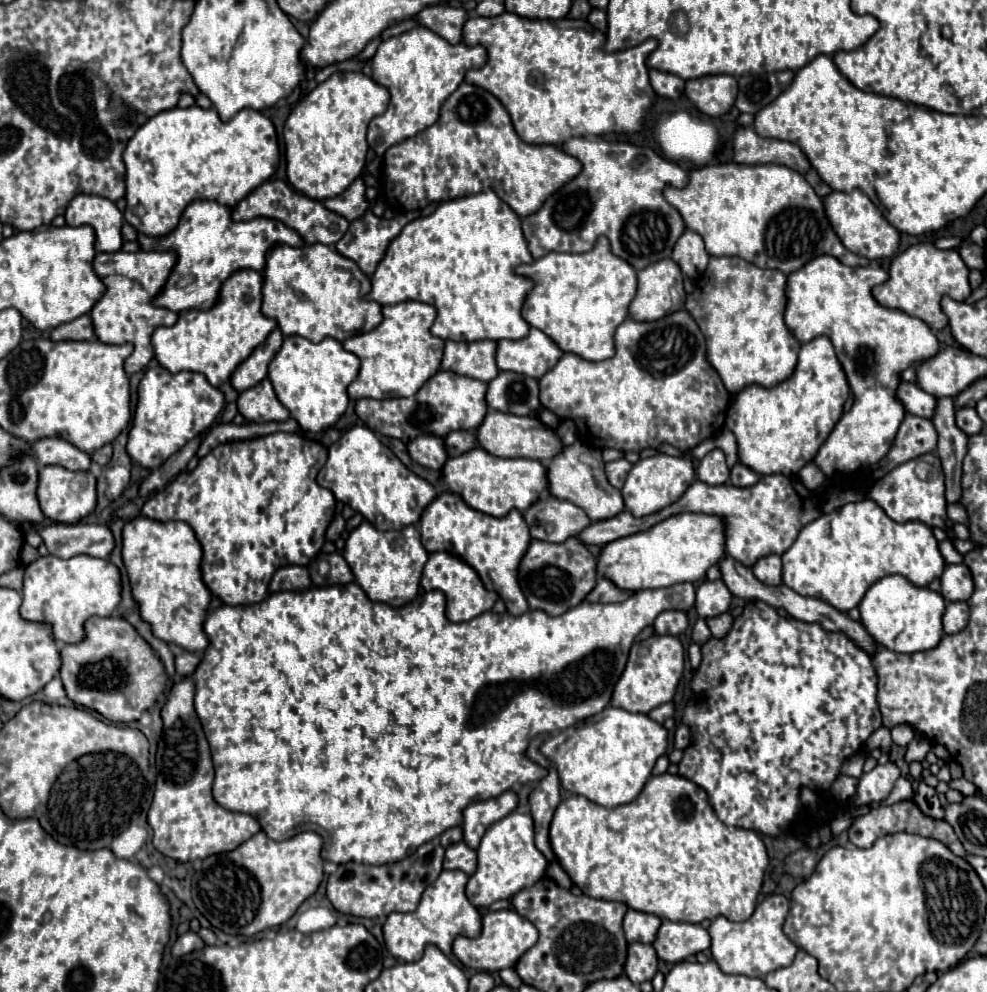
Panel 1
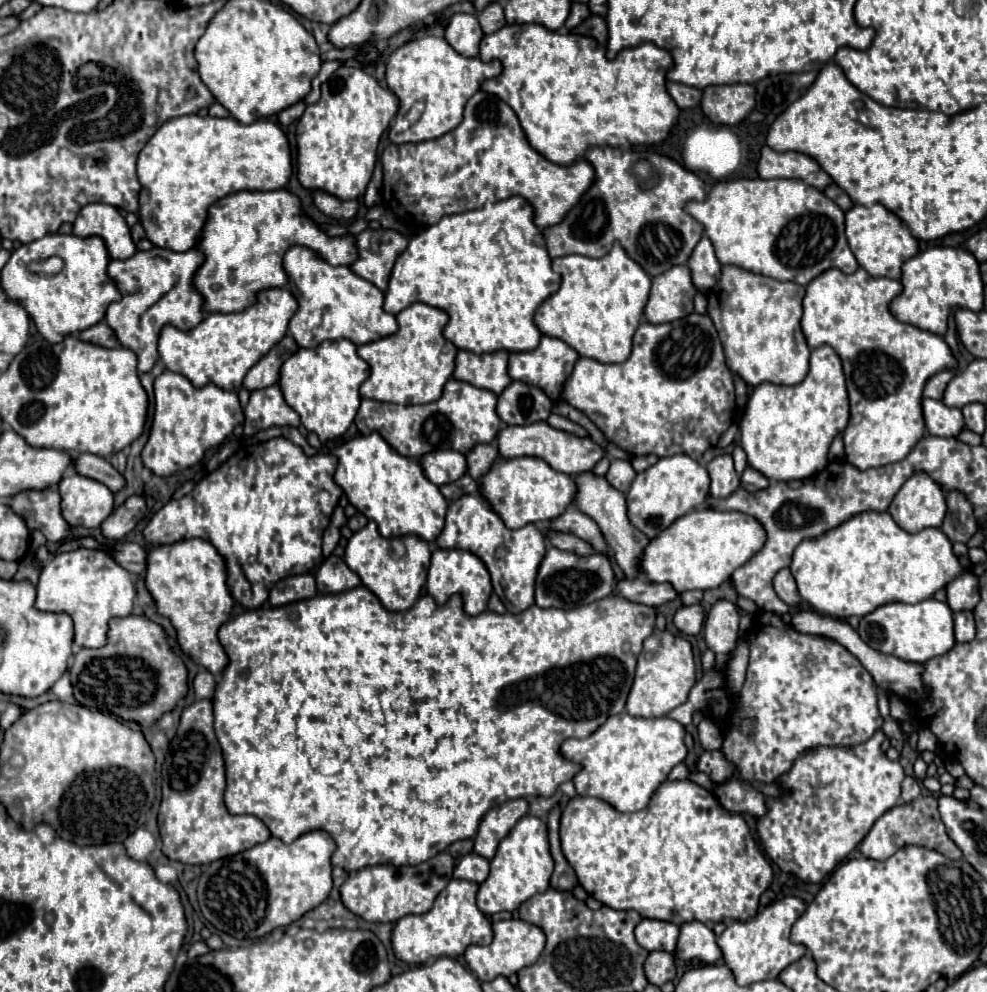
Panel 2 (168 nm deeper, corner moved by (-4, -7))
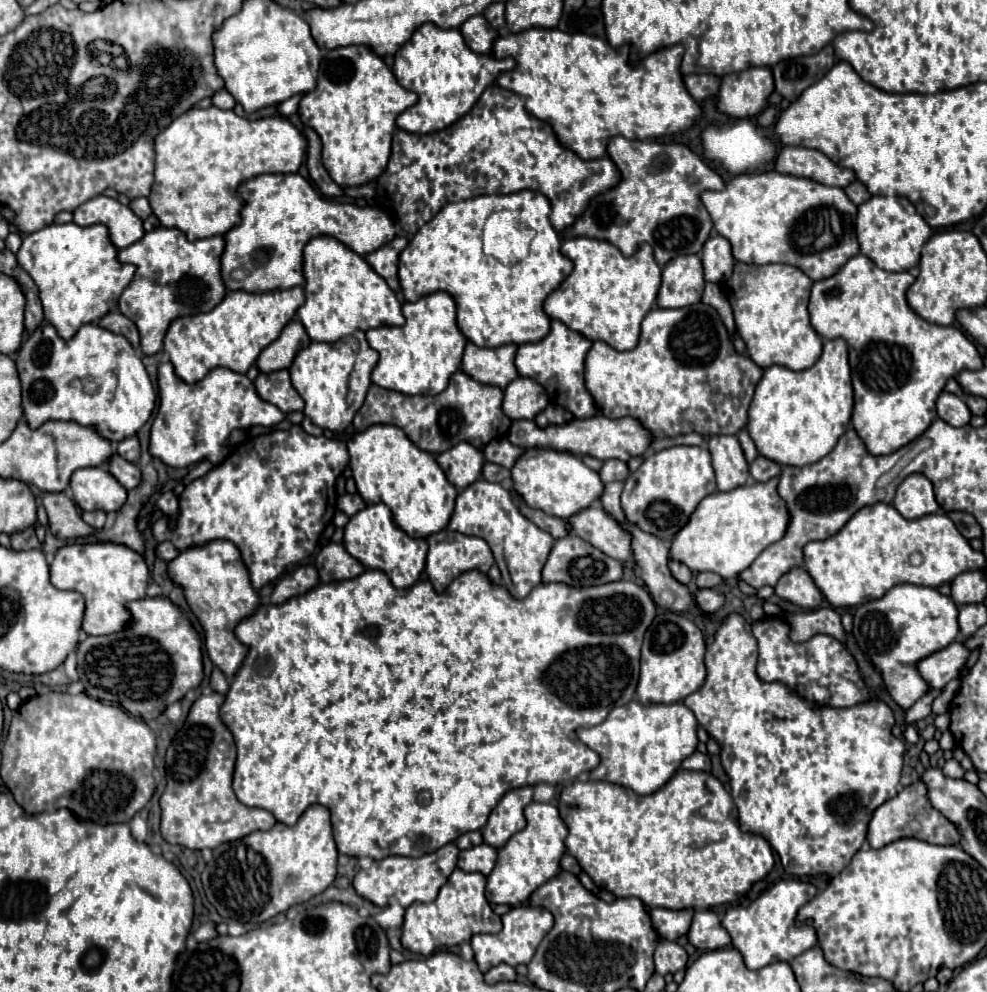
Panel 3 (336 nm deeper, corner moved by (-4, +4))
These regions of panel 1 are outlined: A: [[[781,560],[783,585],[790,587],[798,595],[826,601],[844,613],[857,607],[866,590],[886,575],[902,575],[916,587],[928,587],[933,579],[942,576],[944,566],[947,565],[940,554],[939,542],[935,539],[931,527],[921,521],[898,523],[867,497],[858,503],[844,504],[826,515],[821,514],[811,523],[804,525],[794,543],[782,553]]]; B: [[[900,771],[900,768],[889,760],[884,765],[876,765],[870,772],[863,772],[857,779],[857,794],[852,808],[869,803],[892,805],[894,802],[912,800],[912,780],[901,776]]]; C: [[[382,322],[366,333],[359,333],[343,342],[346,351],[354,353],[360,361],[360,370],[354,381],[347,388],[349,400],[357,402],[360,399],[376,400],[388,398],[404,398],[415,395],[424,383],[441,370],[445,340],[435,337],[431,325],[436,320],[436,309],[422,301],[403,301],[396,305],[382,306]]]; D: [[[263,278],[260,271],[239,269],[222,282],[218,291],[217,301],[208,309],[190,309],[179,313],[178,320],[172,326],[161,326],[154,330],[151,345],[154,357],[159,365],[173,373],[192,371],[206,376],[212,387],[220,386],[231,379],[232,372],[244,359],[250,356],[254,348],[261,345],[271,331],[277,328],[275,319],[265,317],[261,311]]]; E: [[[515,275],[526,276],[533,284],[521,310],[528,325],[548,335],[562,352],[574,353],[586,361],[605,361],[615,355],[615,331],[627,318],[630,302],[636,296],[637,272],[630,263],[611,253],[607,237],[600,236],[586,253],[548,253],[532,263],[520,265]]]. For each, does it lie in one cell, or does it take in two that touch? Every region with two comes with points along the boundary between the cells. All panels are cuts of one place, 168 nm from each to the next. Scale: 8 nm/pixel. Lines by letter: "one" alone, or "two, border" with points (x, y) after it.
A: one
B: two, border (900, 775), (891, 789), (883, 802)
C: one
D: one
E: one

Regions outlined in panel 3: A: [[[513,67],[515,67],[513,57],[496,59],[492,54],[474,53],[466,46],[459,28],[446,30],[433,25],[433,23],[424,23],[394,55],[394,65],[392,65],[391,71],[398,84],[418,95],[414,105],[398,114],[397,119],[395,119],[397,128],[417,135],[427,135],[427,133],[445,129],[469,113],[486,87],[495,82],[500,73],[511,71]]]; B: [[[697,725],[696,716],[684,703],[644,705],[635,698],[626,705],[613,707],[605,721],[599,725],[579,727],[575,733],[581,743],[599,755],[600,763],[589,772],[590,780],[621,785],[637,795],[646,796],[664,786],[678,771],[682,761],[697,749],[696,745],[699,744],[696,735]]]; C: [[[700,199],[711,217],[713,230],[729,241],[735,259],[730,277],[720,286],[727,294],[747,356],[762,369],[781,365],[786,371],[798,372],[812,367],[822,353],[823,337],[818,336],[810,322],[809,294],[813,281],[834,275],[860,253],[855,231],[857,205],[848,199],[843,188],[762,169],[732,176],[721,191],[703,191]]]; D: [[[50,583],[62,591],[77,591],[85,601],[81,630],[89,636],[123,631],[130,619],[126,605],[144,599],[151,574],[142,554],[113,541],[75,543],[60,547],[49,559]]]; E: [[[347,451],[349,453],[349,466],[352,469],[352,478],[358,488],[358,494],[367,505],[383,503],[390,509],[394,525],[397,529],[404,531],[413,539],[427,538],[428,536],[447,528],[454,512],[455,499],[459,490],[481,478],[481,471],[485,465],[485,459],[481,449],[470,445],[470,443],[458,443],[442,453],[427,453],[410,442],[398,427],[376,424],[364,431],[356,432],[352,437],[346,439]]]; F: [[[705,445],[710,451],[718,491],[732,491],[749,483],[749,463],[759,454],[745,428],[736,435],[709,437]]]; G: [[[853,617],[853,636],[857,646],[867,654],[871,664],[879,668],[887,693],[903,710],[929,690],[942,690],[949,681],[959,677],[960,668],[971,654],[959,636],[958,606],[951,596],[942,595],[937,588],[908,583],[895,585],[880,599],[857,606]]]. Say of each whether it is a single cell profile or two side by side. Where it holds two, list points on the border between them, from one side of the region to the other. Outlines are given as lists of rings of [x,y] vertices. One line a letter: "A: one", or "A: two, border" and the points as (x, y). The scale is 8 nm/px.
A: one
B: one
C: two, border (735, 262), (792, 264), (797, 266), (812, 281)
D: one
E: two, border (434, 455), (437, 464), (445, 476), (458, 490)
F: two, border (736, 435), (735, 437), (739, 442), (743, 457), (748, 463)
G: two, border (959, 639), (957, 638), (942, 648), (924, 656), (915, 665), (918, 676), (929, 689)

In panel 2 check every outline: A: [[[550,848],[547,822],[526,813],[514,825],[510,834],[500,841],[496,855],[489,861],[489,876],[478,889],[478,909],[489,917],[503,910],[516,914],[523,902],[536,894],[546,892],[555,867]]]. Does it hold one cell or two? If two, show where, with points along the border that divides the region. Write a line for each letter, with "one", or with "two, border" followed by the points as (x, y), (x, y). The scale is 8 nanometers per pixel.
A: one

